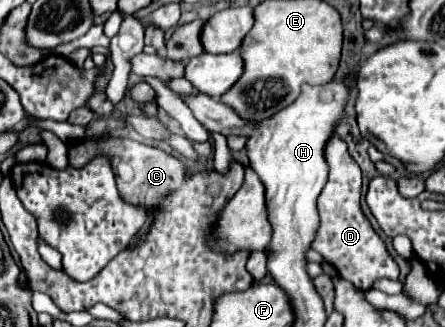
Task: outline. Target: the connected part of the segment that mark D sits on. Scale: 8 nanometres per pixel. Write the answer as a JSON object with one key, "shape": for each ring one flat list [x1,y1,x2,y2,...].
{"shape":[[334,134,330,142,326,142,326,162,328,162,328,180,318,198,320,212,320,228,316,240,312,244,336,270,342,278,350,280,358,290,370,290,372,284,380,278,398,278,398,264,392,260,380,236,370,226,368,218,360,208,360,192,362,192,362,174,360,166,348,154,346,142]]}

